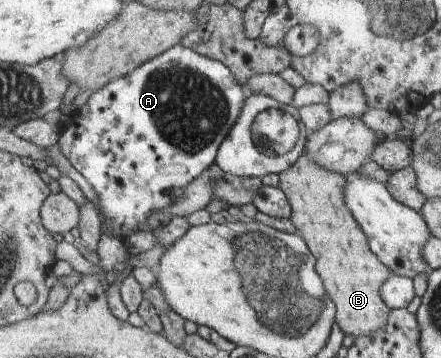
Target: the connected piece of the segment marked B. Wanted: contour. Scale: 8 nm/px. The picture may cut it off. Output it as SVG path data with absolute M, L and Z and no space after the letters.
M308 154L303 156L285 172L279 174L280 187L286 192L293 214L290 219L296 229L296 233L302 235L307 241L312 253L316 254L318 261L318 273L322 275L326 289L330 297L337 305L337 323L346 335L357 338L382 331L389 320L392 308L384 301L381 289L384 283L390 279L391 269L374 253L371 248L367 233L364 233L360 222L354 217L350 206L345 200L345 187L347 177L344 174L330 171L320 165Z

